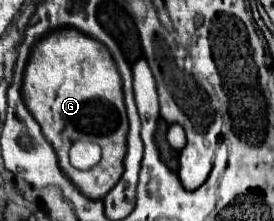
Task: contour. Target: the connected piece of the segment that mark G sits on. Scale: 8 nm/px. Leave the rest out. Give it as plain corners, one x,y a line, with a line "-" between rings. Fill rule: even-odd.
78,30
50,32
46,40
34,46
30,64
26,64
22,94
46,140
56,150
64,174
88,198
104,198
104,194
108,194
122,176
128,134
122,80
110,52
98,40
90,40
90,36
82,36
-
74,140
96,142
102,148
100,164
90,170
74,168
68,160
70,142

